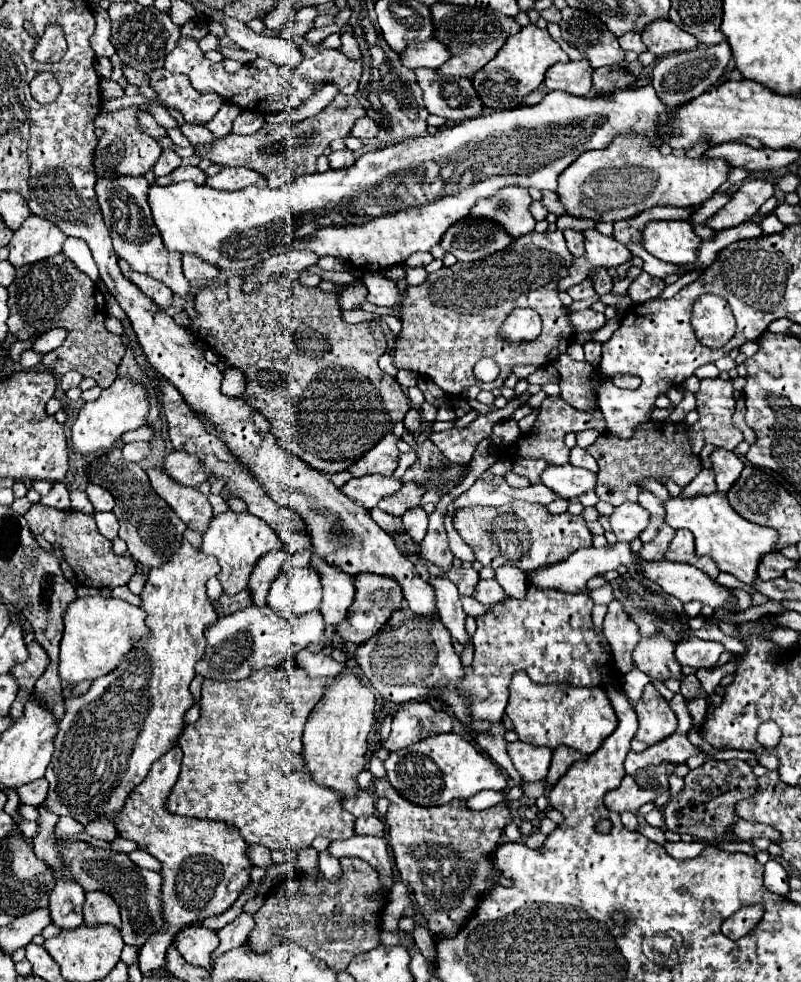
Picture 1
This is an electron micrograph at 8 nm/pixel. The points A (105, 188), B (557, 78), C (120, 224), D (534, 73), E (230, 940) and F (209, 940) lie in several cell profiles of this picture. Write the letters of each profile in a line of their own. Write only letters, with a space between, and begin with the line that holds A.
A C
B
D
E
F

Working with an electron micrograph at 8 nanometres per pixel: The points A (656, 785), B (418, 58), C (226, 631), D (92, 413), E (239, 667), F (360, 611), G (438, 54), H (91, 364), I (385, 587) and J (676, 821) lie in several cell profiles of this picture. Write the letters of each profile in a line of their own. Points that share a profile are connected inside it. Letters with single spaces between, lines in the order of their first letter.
A
B G
C E
D
F I
H
J

